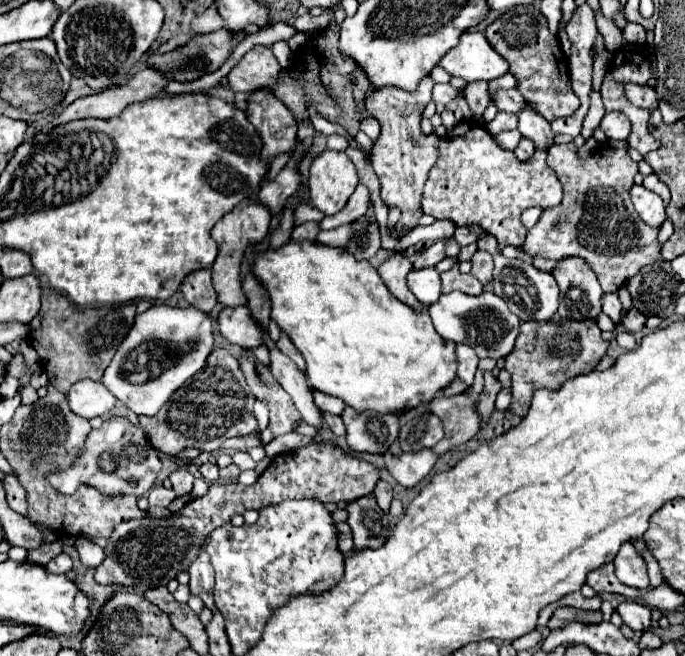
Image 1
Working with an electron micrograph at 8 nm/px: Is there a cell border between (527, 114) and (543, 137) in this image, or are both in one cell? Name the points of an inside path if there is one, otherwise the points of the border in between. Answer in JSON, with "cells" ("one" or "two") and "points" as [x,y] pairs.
{"cells":"one","points":[[529,129]]}

